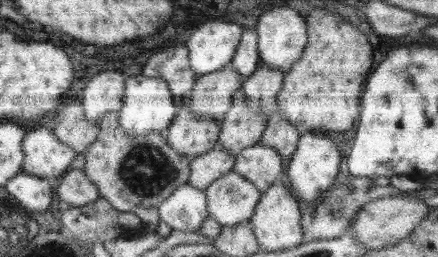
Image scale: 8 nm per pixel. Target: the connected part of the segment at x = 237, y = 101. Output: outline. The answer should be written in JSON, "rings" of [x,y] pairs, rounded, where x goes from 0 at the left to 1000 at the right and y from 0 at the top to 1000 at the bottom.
{"rings":[[[546,342],[534,362],[525,424],[500,475],[495,564],[541,603],[553,580],[591,560],[612,459],[605,436],[580,436],[566,412],[557,354]]]}

